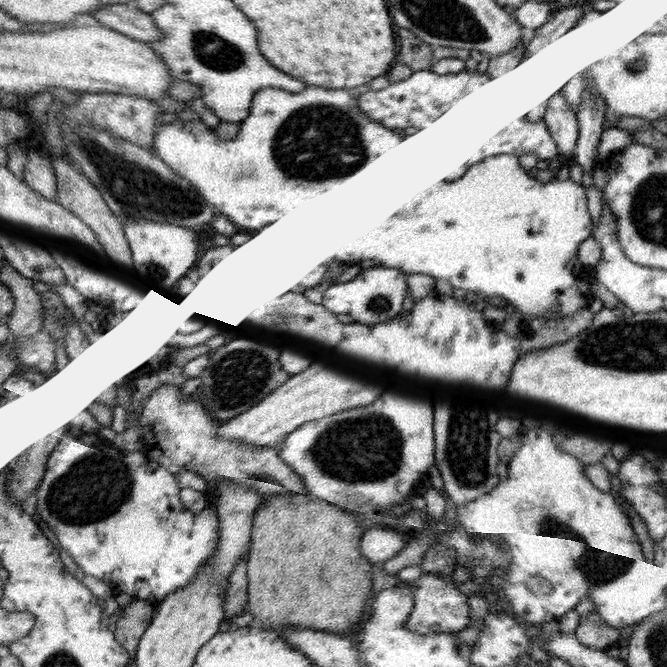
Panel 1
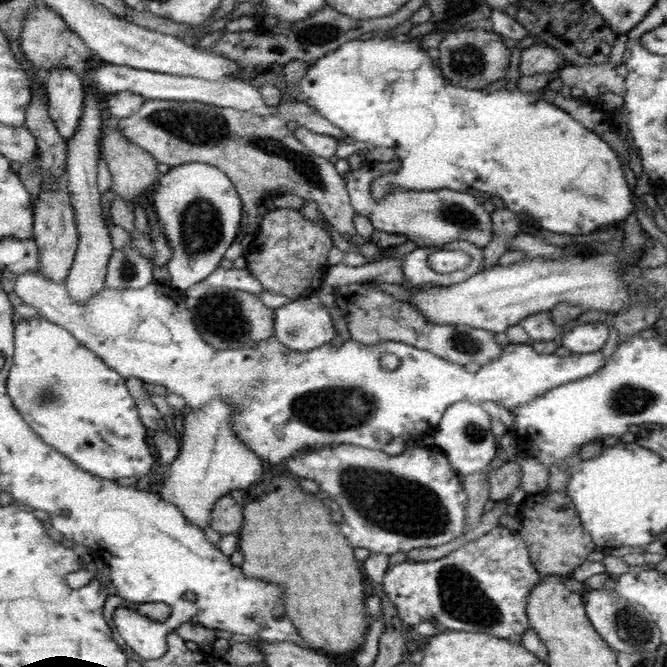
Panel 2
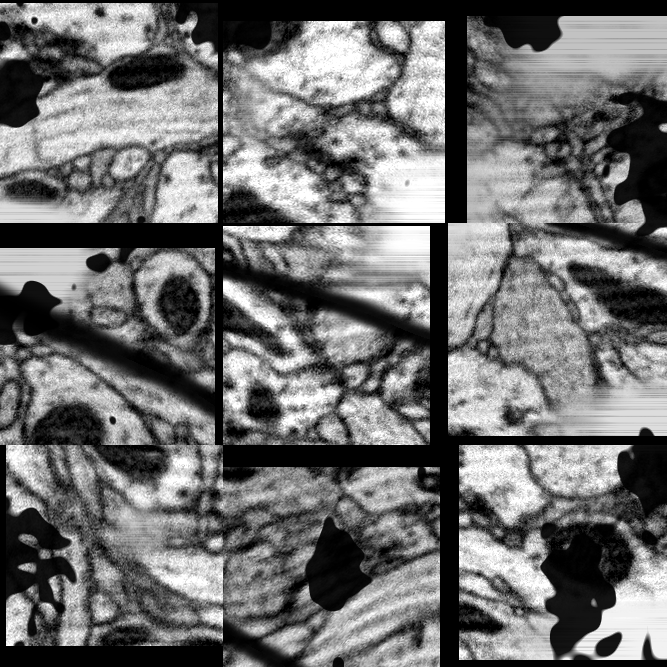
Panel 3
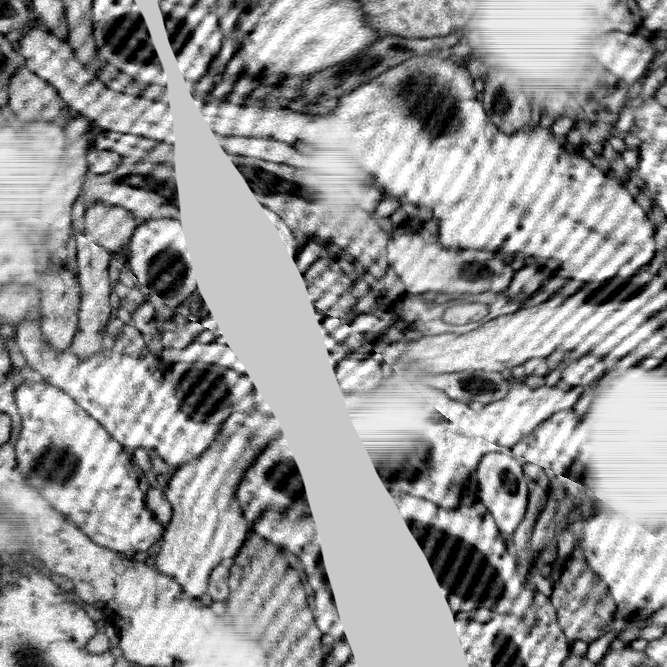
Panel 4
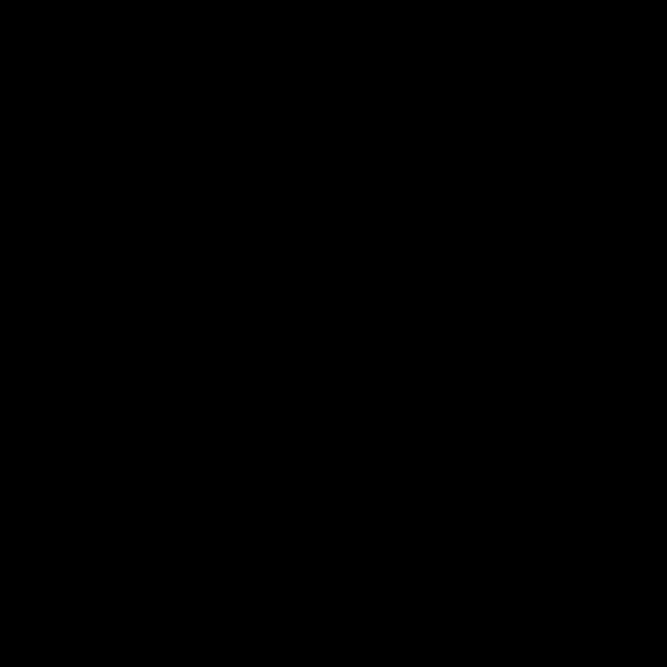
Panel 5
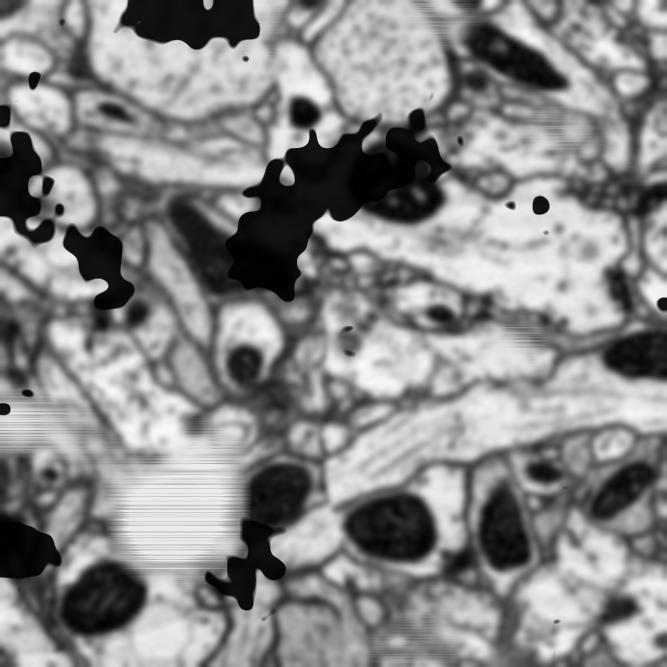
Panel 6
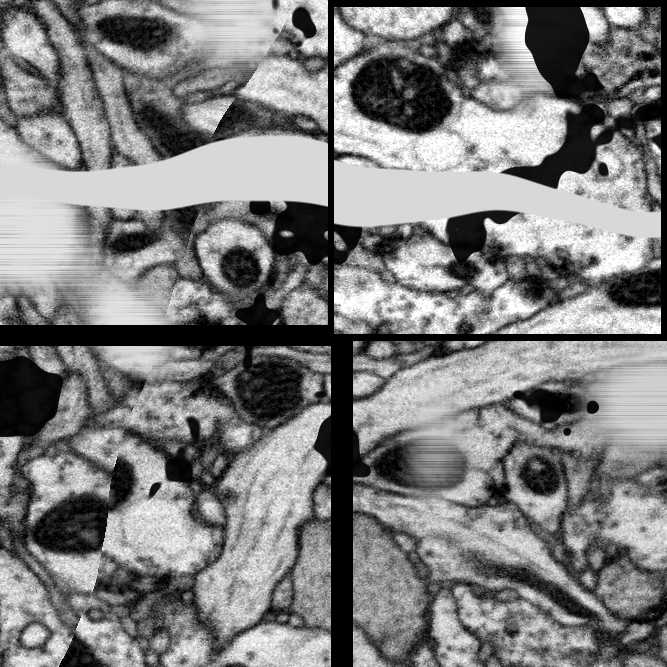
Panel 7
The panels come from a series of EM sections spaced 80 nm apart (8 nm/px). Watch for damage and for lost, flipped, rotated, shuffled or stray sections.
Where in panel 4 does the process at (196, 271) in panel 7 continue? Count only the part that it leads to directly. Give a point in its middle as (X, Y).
(110, 226)

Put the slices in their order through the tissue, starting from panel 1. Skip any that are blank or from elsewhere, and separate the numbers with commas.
1, 6, 7, 3, 4, 2

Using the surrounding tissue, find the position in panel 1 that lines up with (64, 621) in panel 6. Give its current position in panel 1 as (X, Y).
(49, 509)

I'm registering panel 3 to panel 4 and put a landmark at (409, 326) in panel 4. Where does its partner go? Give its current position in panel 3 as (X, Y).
(390, 554)

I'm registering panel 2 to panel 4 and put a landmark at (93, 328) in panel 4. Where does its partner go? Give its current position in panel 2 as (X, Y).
(90, 267)

